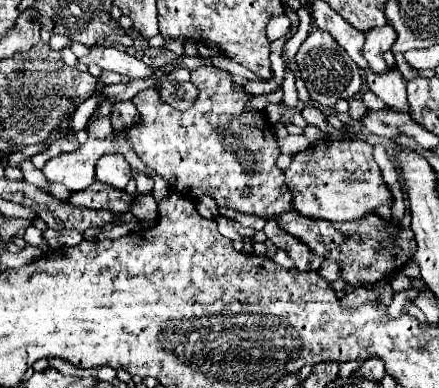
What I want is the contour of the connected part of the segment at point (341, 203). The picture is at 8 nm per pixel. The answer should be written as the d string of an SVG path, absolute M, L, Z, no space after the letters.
M322 140L292 156L290 168L284 172L286 184L292 192L292 208L308 218L346 222L358 220L366 212L376 210L380 204L392 202L392 194L382 178L382 170L372 158L368 142L348 140Z

